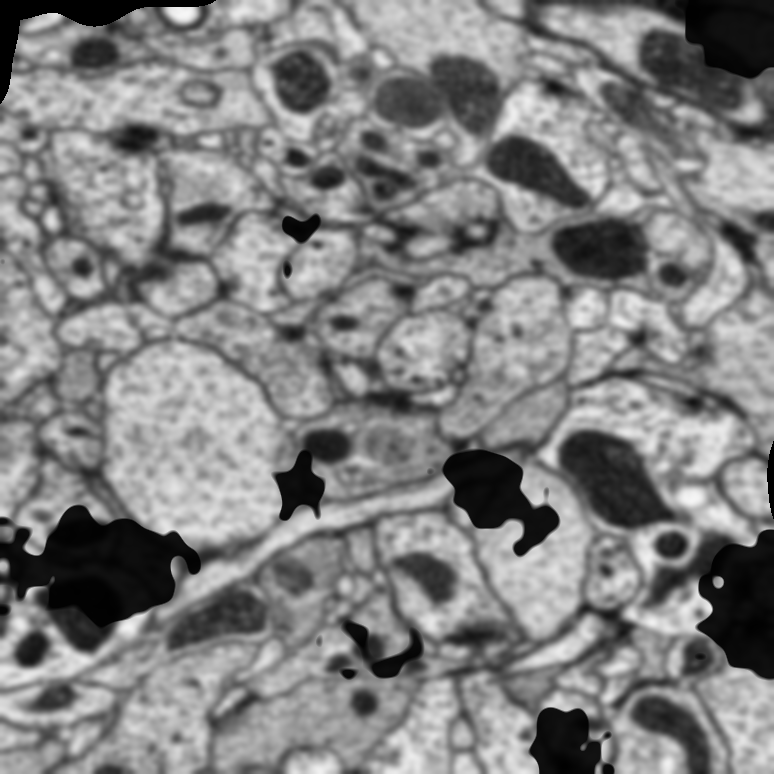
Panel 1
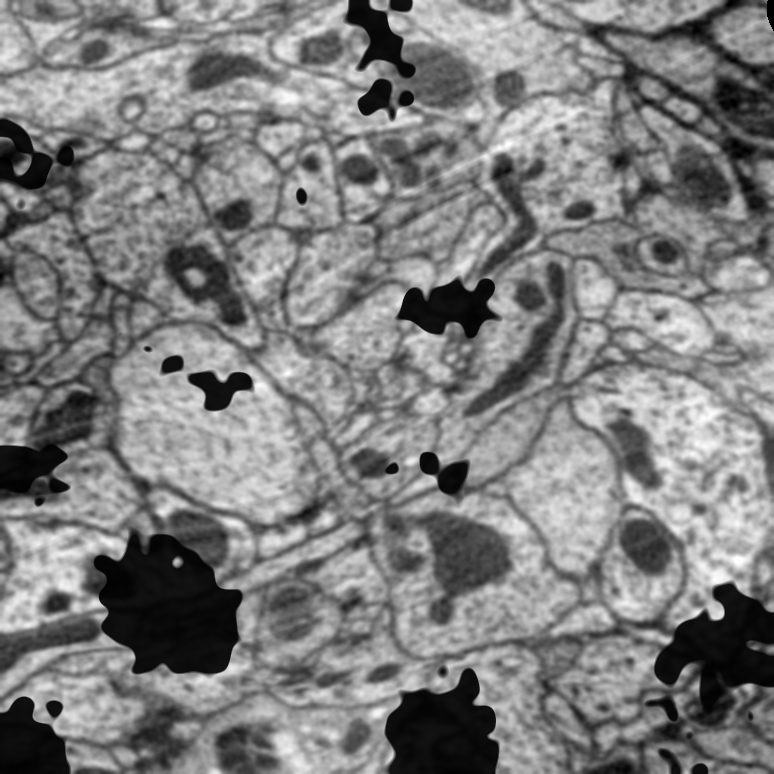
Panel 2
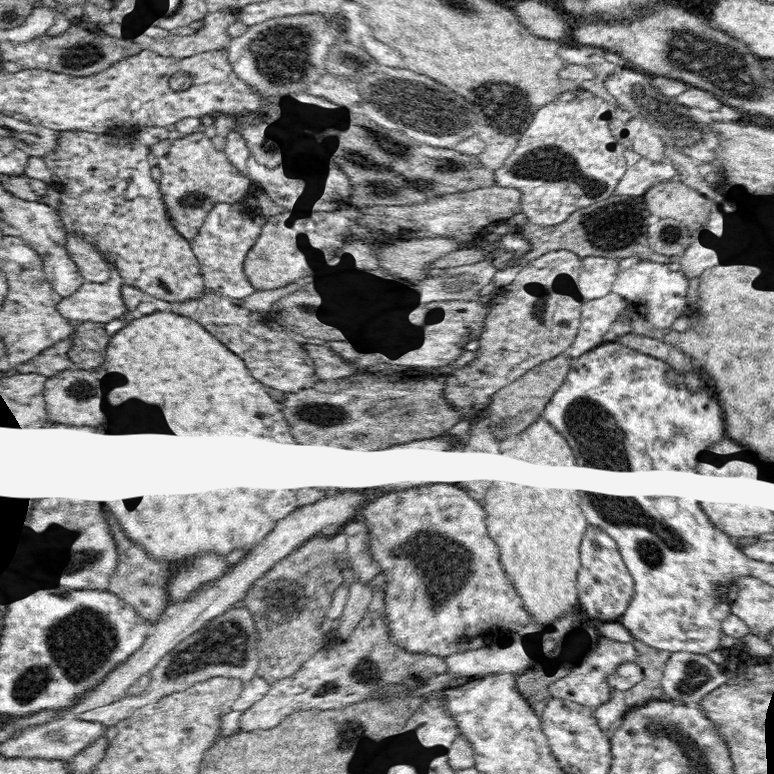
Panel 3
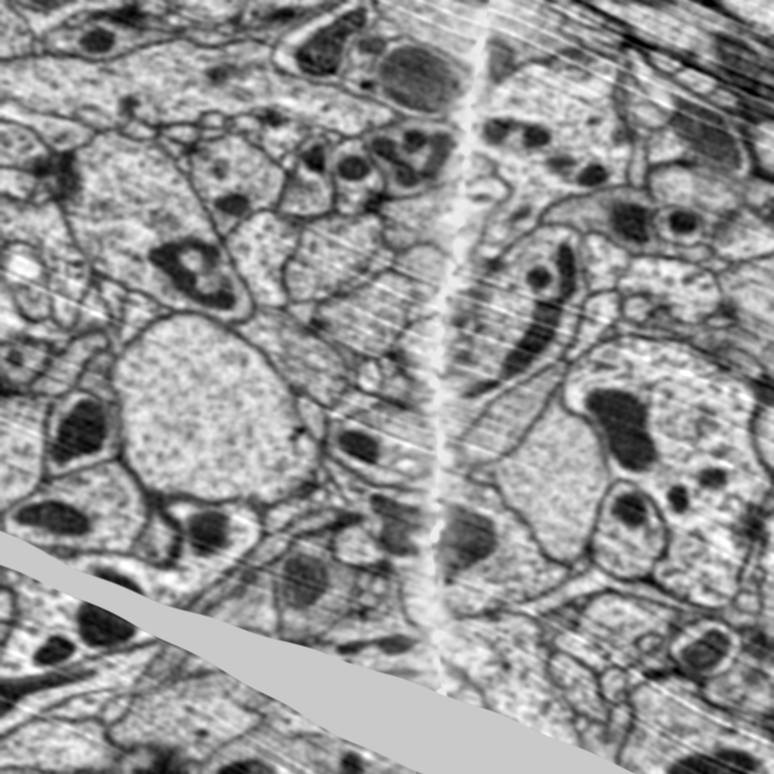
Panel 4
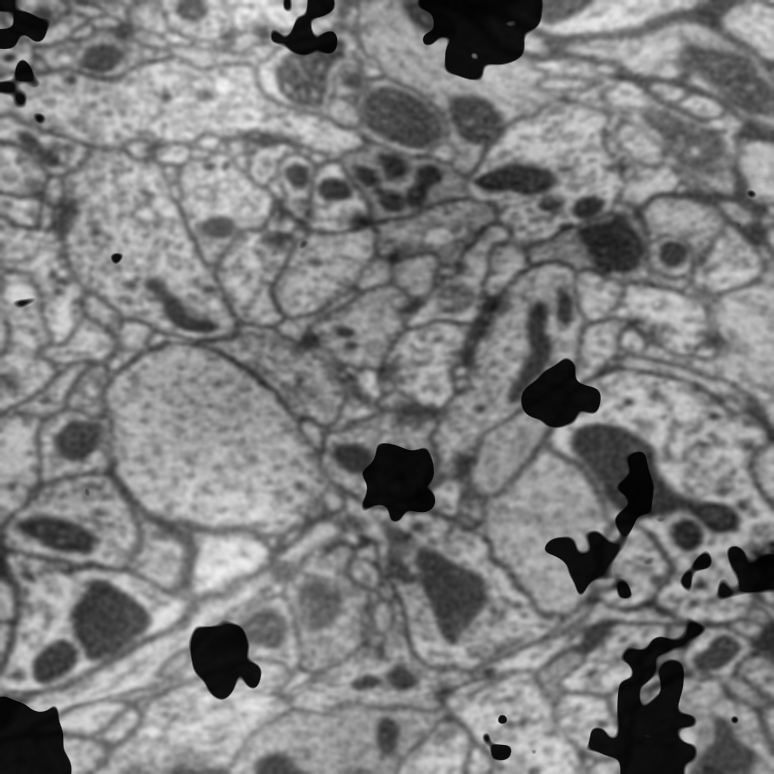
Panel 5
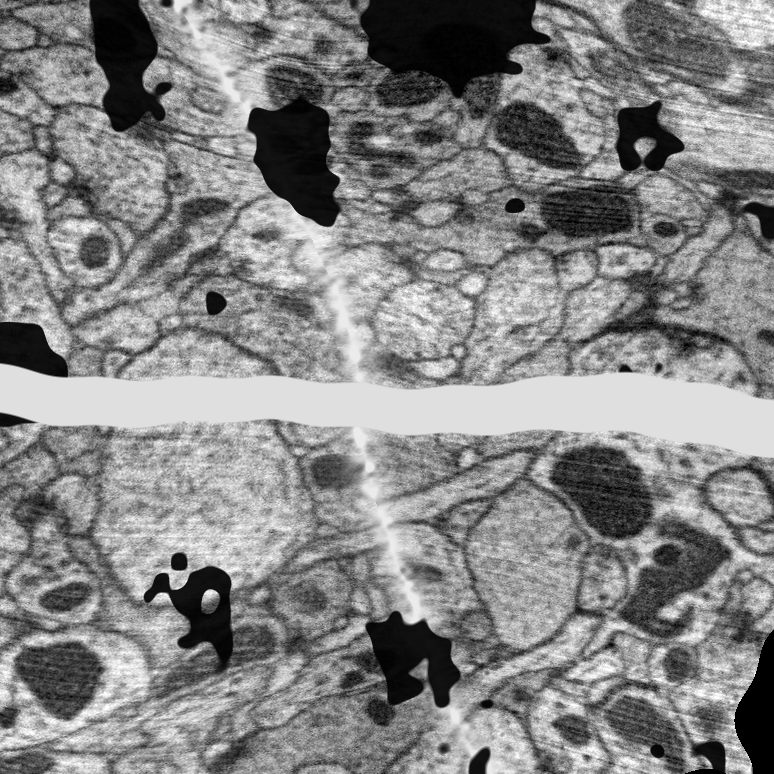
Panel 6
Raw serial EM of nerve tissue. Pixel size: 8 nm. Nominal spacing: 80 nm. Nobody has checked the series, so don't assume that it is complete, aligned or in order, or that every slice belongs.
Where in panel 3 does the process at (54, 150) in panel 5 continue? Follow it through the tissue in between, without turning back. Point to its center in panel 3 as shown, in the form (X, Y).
(33, 140)

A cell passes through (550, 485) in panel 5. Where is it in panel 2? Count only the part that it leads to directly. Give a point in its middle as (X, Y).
(569, 490)

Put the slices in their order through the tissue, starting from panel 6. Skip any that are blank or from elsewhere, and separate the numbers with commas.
6, 1, 3, 5, 4, 2

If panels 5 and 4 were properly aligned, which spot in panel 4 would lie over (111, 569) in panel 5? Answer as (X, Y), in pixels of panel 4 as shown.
(112, 556)

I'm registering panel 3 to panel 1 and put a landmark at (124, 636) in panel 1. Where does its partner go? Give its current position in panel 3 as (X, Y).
(114, 674)

